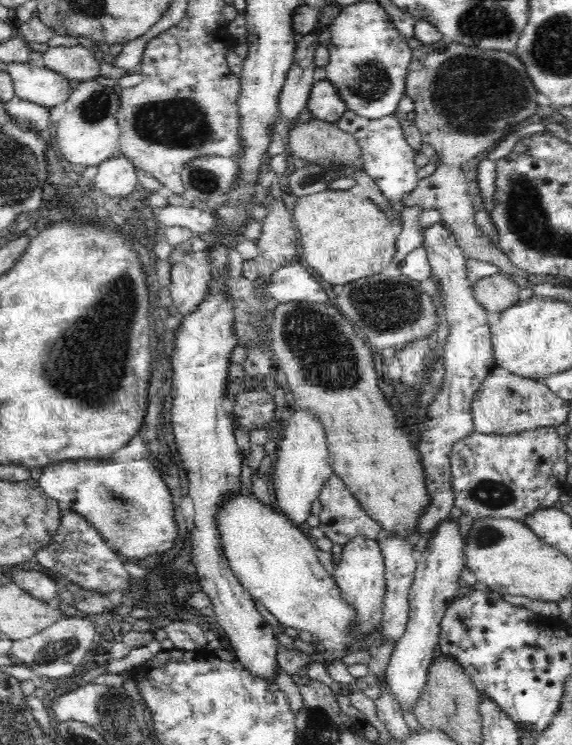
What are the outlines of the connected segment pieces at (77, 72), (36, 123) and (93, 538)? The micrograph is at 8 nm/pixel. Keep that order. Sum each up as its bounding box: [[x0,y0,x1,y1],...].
[[40,44,101,81],[5,96,50,131],[36,508,132,595]]

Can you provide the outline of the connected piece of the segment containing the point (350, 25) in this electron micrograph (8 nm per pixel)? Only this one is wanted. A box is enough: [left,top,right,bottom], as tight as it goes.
[325,1,413,119]

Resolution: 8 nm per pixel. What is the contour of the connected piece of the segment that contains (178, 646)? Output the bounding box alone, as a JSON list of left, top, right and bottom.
[164,621,208,652]

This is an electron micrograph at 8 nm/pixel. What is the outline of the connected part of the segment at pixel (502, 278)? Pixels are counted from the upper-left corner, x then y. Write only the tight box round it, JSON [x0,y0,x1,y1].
[473,273,520,313]

